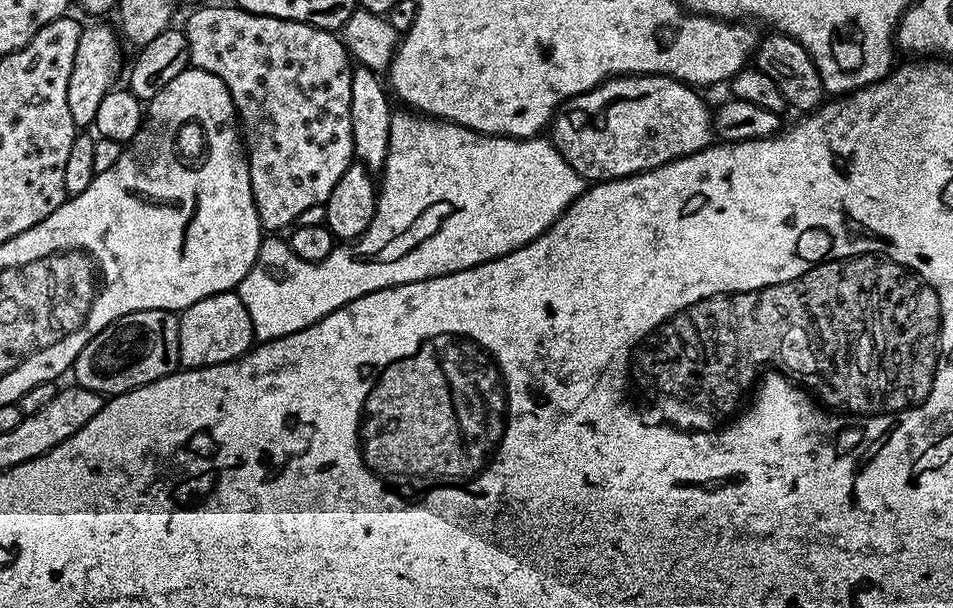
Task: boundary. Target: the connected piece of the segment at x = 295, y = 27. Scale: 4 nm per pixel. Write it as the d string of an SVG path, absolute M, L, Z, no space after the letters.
M235 6L229 8L200 8L188 16L188 25L183 25L182 31L188 43L188 58L193 68L201 68L218 78L230 90L230 98L236 107L239 127L242 129L242 143L248 157L248 169L250 170L250 182L254 202L258 210L261 229L276 234L279 228L287 229L295 225L300 214L305 213L310 206L325 204L330 198L330 190L338 186L338 178L346 174L346 170L354 163L352 155L352 135L350 134L350 78L354 67L350 59L350 53L344 46L344 41L335 31L326 28L315 28L313 24L303 24L293 20L279 20L273 16L259 16L250 14L246 10Z

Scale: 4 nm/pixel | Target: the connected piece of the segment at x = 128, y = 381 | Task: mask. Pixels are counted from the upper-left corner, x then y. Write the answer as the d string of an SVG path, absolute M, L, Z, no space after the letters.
M164 308L138 310L118 318L102 330L78 354L72 365L75 383L86 390L99 392L105 398L121 396L123 392L146 386L150 382L167 381L181 367L178 346L180 317Z

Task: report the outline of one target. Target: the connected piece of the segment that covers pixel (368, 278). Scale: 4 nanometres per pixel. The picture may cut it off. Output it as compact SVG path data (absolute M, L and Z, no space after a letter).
M412 110L393 111L392 121L390 122L390 146L388 147L388 157L384 163L382 175L378 180L374 218L370 222L370 226L361 234L359 240L333 247L332 252L326 254L326 258L322 258L322 262L311 264L302 258L298 258L294 254L294 250L290 250L287 239L261 239L260 249L254 258L254 266L250 266L246 278L242 278L242 282L238 285L238 294L242 298L242 306L246 306L246 314L250 314L253 337L260 342L282 338L286 334L306 330L306 326L326 318L326 314L362 298L374 290L382 290L406 282L418 282L442 274L454 274L458 270L466 270L470 266L478 266L482 262L490 262L494 258L510 254L514 250L526 246L534 238L541 236L583 194L585 187L584 177L578 174L578 170L574 170L570 166L570 162L566 162L566 158L562 158L562 154L553 146L551 139L516 140L512 136L484 136L480 132L470 130L461 124L451 124L449 120L437 120L431 116L417 114Z

